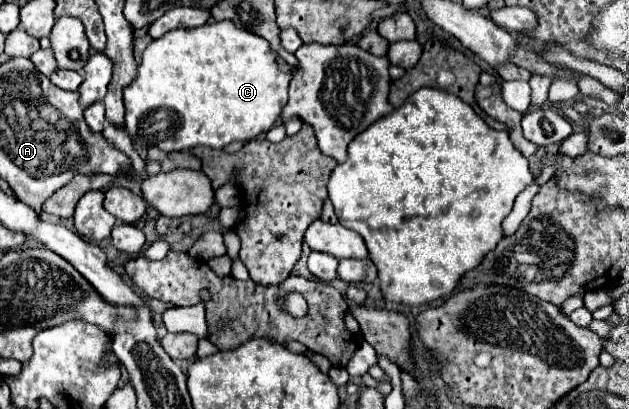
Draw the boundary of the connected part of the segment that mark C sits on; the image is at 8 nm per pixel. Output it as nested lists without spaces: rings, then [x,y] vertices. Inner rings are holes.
[[[220,21],[196,29],[174,29],[146,47],[136,79],[124,87],[124,129],[144,149],[156,145],[168,153],[198,145],[224,149],[234,141],[250,141],[278,121],[288,103],[290,77],[290,65],[276,57],[268,41],[238,29],[234,23]]]

